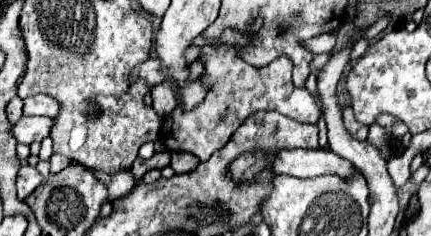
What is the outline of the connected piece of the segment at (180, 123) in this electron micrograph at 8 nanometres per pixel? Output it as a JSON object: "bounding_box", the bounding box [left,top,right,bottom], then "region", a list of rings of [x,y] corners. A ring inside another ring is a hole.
{"bounding_box":[161,45,321,161],"region":[[[203,45],[199,61],[205,67],[201,81],[205,83],[209,93],[197,107],[183,109],[183,105],[179,103],[173,113],[163,119],[161,141],[169,151],[191,153],[199,161],[207,161],[229,141],[241,121],[245,121],[245,117],[255,111],[279,111],[281,115],[291,117],[299,123],[317,123],[321,115],[309,91],[291,85],[293,61],[289,61],[289,57],[277,57],[265,67],[253,67],[245,63],[231,47]]]}

